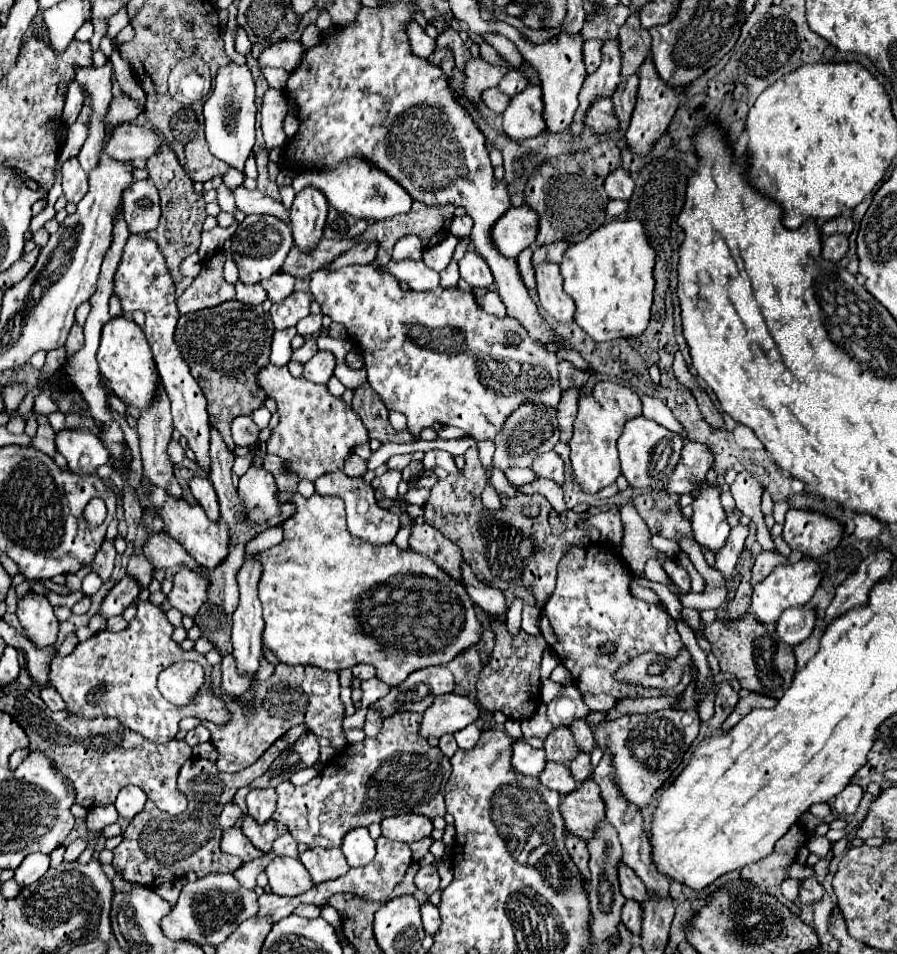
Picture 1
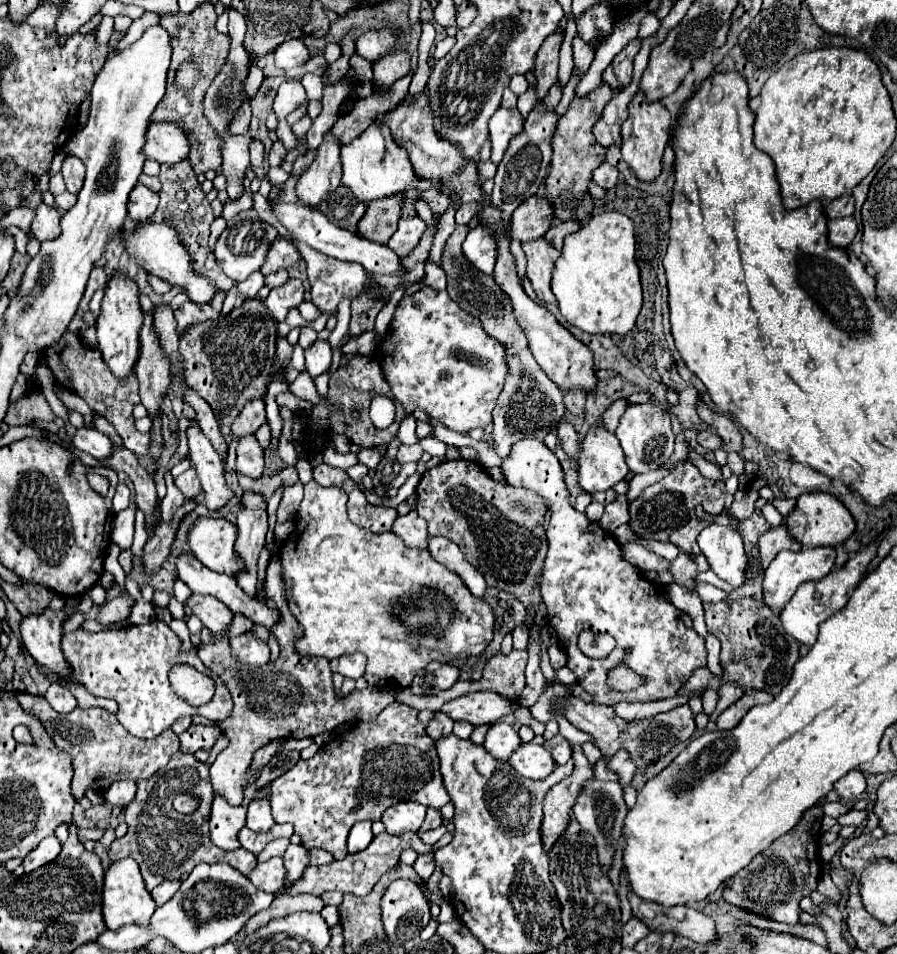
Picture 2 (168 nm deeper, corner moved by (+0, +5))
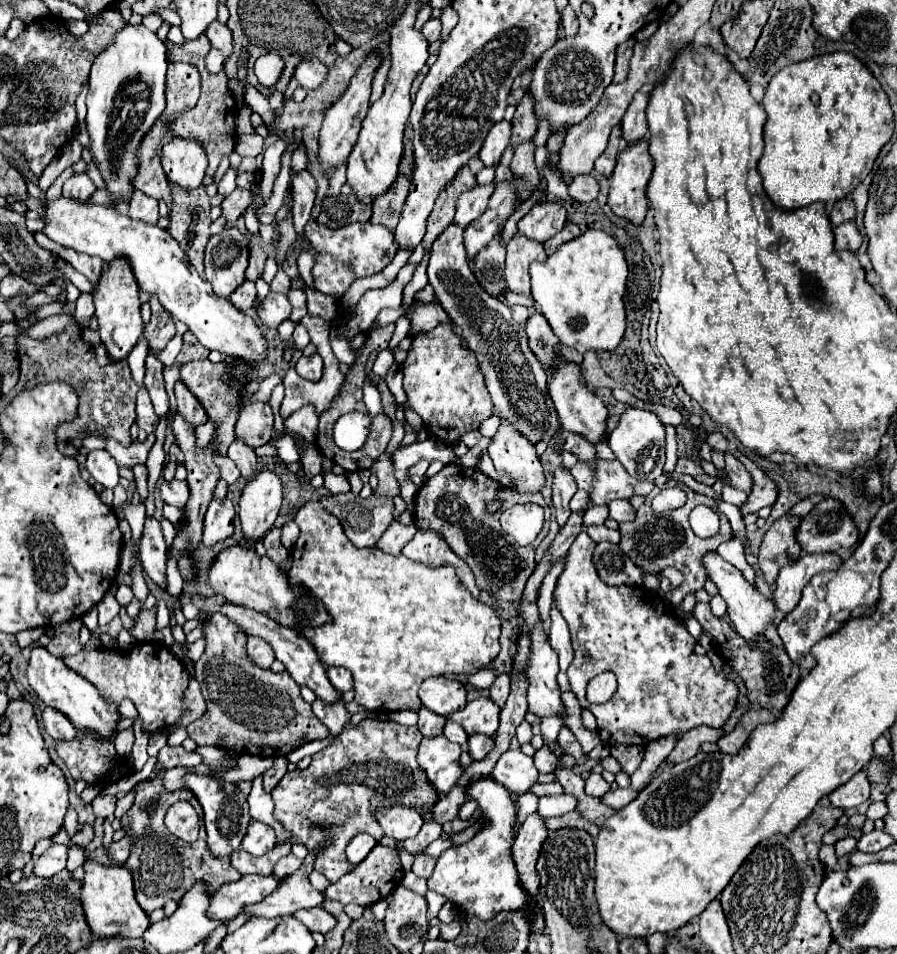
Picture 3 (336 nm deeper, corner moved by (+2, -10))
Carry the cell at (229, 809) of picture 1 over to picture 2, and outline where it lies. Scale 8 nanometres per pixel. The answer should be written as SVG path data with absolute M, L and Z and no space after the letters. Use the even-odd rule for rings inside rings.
M192 594L186 600L186 606L194 616L202 620L206 628L216 634L216 640L208 646L200 646L200 660L218 674L224 684L230 688L234 696L232 716L224 722L218 722L220 730L228 736L230 744L222 750L216 762L210 766L210 780L214 792L224 796L230 806L242 804L242 788L258 778L258 772L250 772L252 756L264 744L276 738L314 738L322 732L332 732L342 722L350 722L356 718L358 722L370 722L372 716L382 712L390 702L396 699L396 692L382 690L378 687L367 687L350 692L346 698L338 698L332 690L332 670L328 658L304 658L294 652L294 636L296 626L290 624L290 640L282 642L282 654L276 664L268 664L264 668L242 668L230 656L230 644L224 638L224 630L232 620L232 612L214 596Z

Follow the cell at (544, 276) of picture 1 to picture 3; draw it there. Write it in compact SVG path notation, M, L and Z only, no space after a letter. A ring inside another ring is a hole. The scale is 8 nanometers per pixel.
M516 233L508 241L508 253L506 253L506 279L508 289L514 293L520 293L524 297L530 297L530 273L528 267L532 261L544 261L546 253L542 243L532 241L520 233Z

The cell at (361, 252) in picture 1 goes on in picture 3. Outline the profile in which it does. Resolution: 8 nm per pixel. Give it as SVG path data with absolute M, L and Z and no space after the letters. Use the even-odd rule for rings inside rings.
M398 173L392 187L388 187L386 193L382 193L380 197L374 199L374 203L372 203L372 219L370 219L372 223L386 225L388 229L394 231L396 219L400 215L400 207L404 205L404 199L408 195L408 183L410 183L410 179L404 173Z

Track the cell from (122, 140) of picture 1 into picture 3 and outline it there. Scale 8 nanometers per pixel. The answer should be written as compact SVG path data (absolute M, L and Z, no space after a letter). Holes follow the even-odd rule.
M174 137L162 151L162 165L170 183L184 189L196 189L206 177L208 157L198 141Z

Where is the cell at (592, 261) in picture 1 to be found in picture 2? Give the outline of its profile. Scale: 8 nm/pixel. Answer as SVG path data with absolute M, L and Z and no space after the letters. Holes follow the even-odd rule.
M620 212L594 216L564 240L562 256L554 264L552 290L562 316L590 334L628 334L642 308L640 268L636 264L634 222Z

